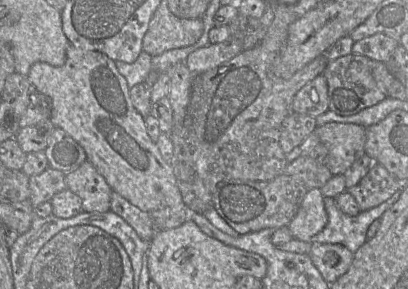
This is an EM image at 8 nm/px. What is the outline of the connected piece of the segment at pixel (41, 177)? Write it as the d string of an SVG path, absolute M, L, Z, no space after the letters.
M49 167L38 175L29 176L29 188L29 203L36 208L43 202L50 202L55 194L67 188L65 173Z

